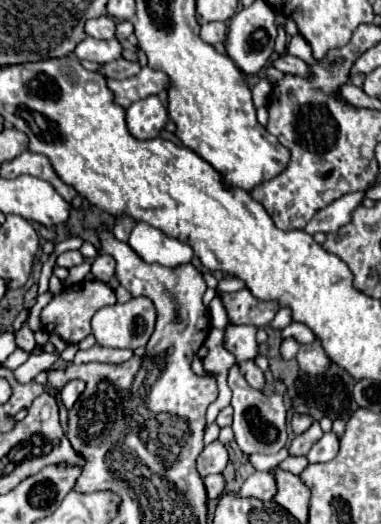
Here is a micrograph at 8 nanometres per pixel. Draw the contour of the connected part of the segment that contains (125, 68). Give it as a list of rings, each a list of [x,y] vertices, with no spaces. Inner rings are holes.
[[[124,58],[114,60],[112,64],[108,62],[108,64],[104,64],[104,66],[98,70],[100,76],[104,76],[104,78],[114,78],[114,80],[130,78],[130,76],[134,76],[134,74],[138,74],[138,72],[140,72],[140,64],[138,64],[138,62],[128,62],[128,60],[124,60]]]

